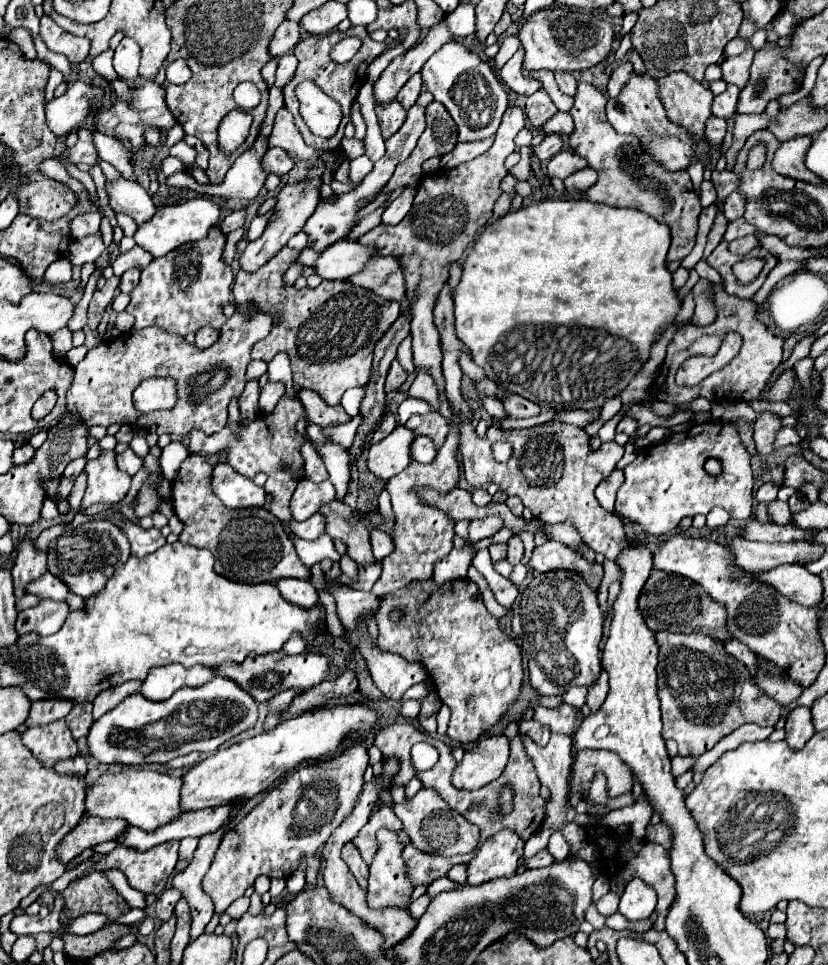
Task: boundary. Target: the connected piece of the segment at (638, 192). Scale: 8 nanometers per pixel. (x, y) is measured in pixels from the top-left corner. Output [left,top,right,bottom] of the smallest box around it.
[570,82,702,262]

